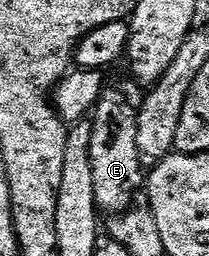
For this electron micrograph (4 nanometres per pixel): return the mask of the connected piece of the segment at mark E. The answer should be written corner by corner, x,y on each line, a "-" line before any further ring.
106,87
103,88
101,97
92,111
93,117
90,123
92,126
90,157
94,171
95,201
99,210
105,214
126,213
133,208
136,192
138,194
141,192
146,178
137,108
122,92

